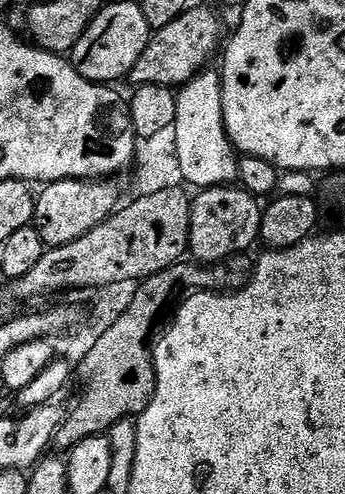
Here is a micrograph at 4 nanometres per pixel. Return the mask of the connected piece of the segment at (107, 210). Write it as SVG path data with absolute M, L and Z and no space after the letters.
M111 178L98 180L58 180L46 185L35 198L33 227L41 234L47 248L77 242L81 234L89 234L93 226L101 226L120 207L119 188Z

